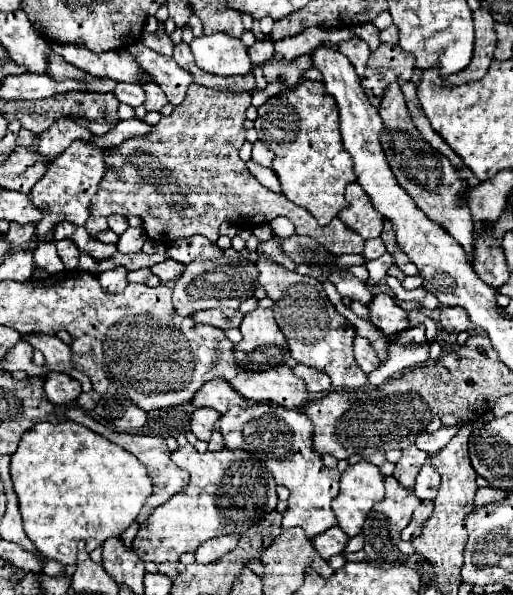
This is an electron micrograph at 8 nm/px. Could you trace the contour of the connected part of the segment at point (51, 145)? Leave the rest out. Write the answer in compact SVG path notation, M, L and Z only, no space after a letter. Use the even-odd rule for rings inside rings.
M65 118L65 120L57 120L51 124L49 130L45 130L39 136L39 152L41 156L55 160L61 152L65 152L65 148L73 142L73 140L83 140L93 136L87 128L75 124L73 120Z

